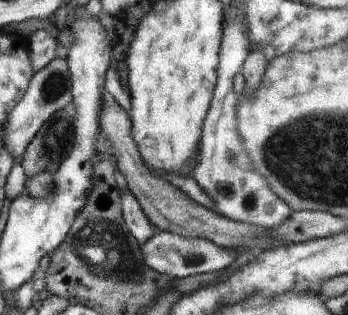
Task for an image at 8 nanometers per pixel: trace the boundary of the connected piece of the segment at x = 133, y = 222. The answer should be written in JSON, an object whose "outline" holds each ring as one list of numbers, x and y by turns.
{"outline":[[124,192,120,196,122,204,122,214,124,221,127,222,128,229,136,238,137,243,142,246,148,241,158,230,148,221,144,215,138,200,129,192]]}

